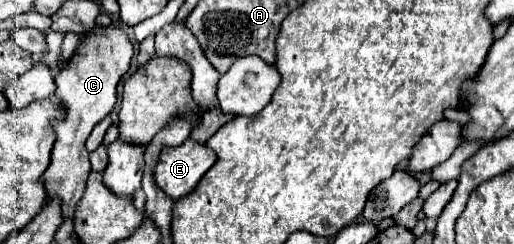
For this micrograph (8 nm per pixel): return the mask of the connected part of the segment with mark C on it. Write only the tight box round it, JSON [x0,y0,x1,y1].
[43,24,133,218]

